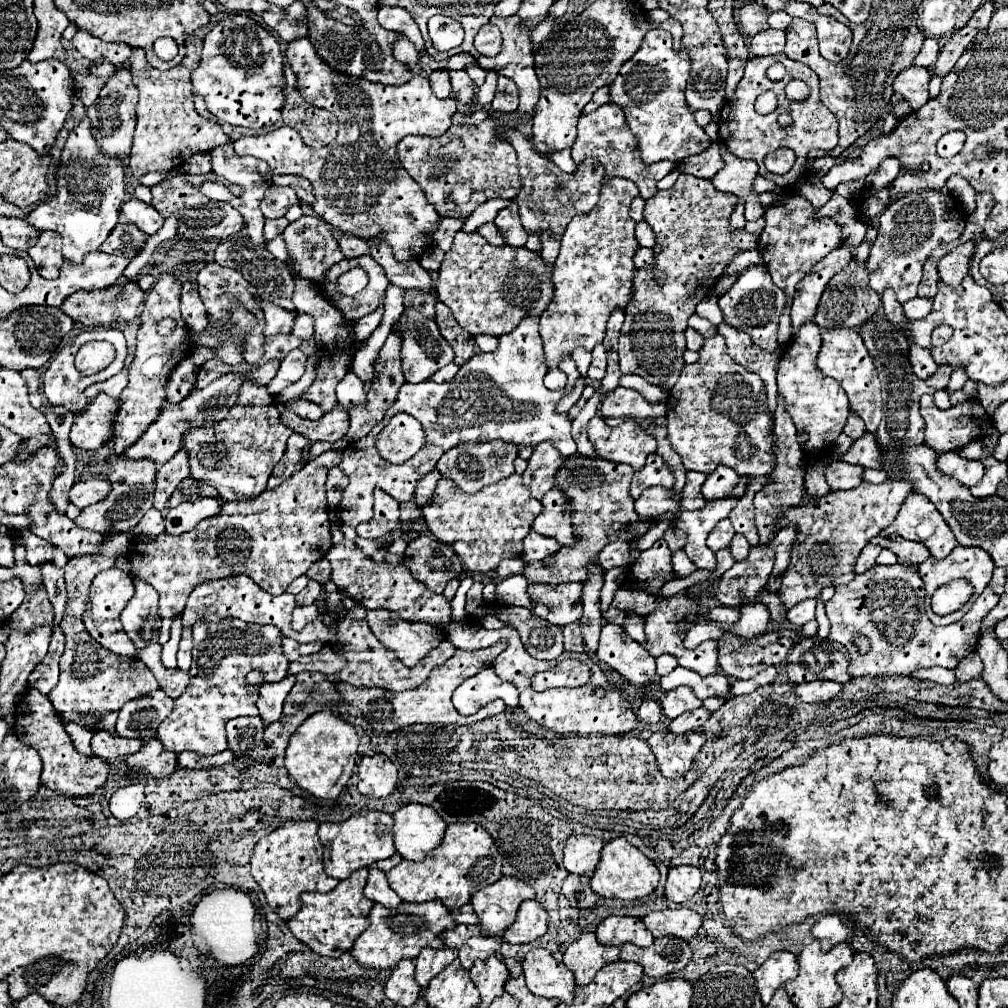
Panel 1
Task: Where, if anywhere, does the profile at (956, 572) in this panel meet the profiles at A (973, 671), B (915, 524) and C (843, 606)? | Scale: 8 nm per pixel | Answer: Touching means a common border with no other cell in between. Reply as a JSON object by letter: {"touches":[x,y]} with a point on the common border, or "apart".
{"A":"apart","B":{"touches":[945,557]},"C":{"touches":[925,607]}}

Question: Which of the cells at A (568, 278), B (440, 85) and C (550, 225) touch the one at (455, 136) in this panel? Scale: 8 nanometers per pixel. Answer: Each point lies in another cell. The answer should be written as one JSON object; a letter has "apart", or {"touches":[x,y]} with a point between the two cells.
{"A":"apart","B":"apart","C":{"touches":[516,155]}}

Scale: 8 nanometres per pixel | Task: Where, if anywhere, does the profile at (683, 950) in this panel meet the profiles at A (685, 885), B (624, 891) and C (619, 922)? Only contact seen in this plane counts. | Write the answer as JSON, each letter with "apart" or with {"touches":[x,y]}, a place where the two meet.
{"A":"apart","B":"apart","C":{"touches":[638,945]}}

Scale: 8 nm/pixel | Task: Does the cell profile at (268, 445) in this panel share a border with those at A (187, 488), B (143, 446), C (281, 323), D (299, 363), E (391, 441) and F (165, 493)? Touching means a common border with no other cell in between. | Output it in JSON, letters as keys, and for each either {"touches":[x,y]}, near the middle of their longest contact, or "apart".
{"A":{"touches":[209,484]},"B":{"touches":[227,413]},"C":"apart","D":{"touches":[268,392]},"E":"apart","F":{"touches":[189,460]}}

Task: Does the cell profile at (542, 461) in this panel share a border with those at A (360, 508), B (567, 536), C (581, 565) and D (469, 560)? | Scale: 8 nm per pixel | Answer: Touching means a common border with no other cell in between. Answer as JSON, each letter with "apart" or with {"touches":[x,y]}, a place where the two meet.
{"A":{"touches":[553,444]},"B":{"touches":[547,491]},"C":{"touches":[557,471]},"D":{"touches":[528,488]}}

